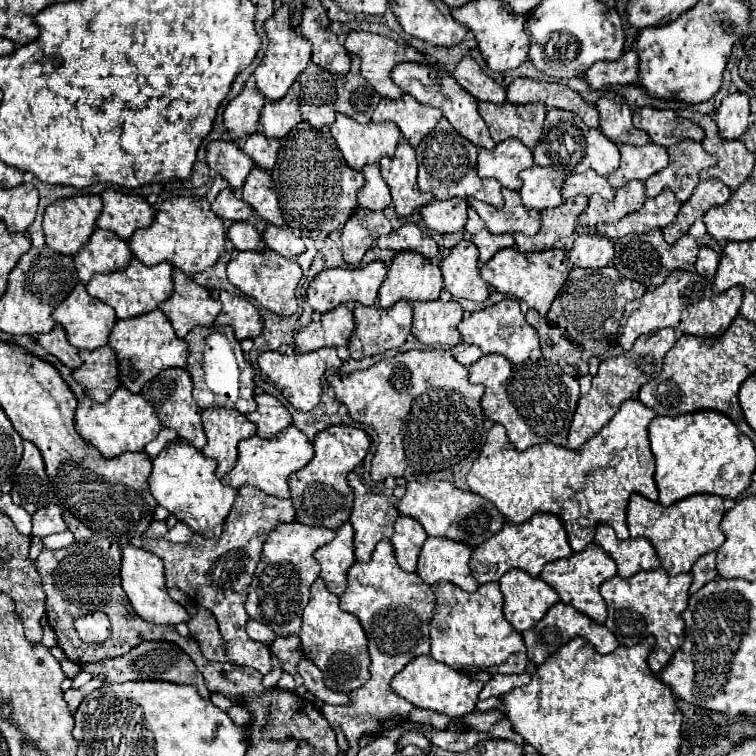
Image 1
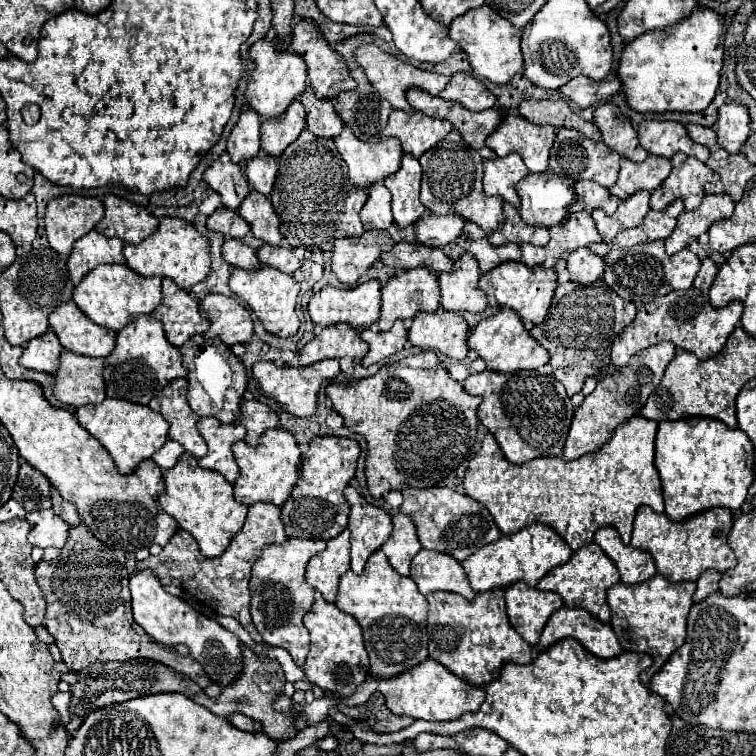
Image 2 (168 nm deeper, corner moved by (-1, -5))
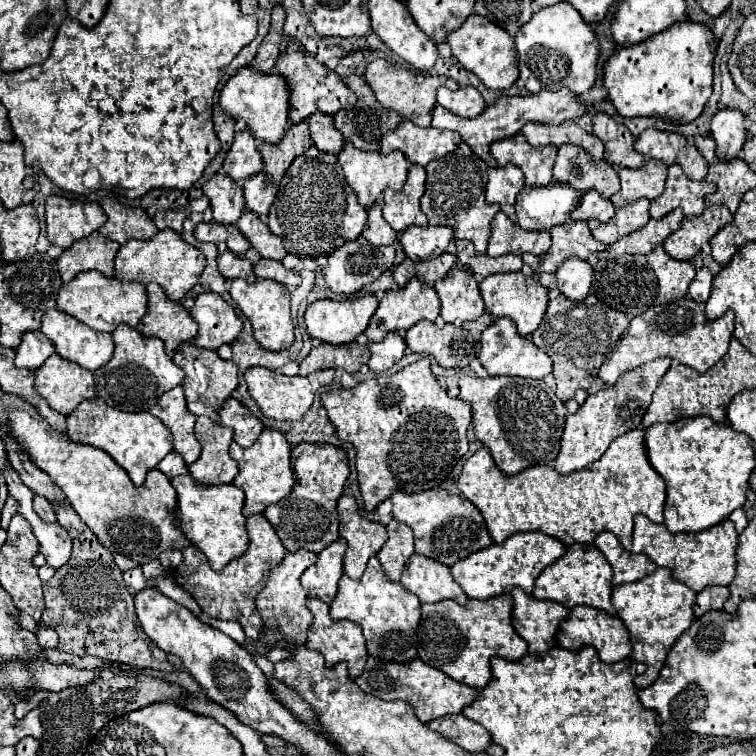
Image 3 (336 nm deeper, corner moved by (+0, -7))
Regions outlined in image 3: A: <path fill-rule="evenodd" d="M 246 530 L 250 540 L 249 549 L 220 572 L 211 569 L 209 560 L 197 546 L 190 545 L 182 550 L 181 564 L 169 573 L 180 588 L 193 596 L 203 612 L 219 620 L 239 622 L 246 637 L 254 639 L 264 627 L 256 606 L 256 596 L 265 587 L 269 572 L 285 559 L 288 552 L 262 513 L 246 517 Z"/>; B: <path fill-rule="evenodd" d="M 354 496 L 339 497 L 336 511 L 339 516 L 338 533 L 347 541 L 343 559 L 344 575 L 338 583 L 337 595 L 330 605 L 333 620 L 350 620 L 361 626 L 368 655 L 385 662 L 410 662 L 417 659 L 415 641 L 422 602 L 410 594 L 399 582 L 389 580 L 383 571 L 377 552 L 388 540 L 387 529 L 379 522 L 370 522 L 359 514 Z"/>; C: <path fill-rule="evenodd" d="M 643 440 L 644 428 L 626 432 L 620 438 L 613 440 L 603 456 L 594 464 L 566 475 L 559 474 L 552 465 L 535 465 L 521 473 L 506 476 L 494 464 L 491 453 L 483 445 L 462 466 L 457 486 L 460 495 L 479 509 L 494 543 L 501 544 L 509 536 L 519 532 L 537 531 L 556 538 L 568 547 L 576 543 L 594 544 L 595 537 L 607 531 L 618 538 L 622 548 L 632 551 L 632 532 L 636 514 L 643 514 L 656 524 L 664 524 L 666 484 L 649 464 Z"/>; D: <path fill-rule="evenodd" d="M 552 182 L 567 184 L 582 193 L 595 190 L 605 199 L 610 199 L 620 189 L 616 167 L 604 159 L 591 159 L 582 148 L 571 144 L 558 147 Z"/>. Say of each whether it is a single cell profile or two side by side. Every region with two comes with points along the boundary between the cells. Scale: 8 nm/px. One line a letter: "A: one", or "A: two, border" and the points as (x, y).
A: one
B: two, border (375, 557), (373, 556), (366, 563), (364, 571), (358, 579), (344, 575)
C: one
D: one

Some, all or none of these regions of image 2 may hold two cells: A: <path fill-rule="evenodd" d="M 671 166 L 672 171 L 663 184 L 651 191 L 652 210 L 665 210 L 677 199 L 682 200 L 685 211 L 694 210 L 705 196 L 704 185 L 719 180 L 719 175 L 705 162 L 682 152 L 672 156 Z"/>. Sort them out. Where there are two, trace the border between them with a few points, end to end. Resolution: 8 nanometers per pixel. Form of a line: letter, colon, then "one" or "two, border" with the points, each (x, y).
A: one

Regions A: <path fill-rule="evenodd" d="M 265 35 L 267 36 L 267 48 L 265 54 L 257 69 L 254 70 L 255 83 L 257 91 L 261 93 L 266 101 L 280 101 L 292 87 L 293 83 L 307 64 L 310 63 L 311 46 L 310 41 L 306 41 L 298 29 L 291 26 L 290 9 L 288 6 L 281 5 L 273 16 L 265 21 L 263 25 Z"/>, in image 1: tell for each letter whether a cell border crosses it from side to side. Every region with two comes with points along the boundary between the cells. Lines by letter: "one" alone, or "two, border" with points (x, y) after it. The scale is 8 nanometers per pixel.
A: one

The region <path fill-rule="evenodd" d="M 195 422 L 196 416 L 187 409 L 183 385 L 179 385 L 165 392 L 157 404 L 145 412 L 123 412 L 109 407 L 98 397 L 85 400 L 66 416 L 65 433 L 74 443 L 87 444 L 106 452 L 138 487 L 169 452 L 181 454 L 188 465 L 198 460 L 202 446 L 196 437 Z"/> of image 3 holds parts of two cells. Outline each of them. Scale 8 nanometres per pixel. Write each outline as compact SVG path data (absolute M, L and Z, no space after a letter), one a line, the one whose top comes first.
M183 385L165 392L148 411L168 428L173 437L174 452L181 454L185 463L189 465L198 460L202 446L194 429L196 416L187 409Z
M102 398L85 400L66 416L66 436L77 444L87 444L111 456L135 486L141 486L149 471L174 451L173 437L161 420L145 412L123 412L109 407Z

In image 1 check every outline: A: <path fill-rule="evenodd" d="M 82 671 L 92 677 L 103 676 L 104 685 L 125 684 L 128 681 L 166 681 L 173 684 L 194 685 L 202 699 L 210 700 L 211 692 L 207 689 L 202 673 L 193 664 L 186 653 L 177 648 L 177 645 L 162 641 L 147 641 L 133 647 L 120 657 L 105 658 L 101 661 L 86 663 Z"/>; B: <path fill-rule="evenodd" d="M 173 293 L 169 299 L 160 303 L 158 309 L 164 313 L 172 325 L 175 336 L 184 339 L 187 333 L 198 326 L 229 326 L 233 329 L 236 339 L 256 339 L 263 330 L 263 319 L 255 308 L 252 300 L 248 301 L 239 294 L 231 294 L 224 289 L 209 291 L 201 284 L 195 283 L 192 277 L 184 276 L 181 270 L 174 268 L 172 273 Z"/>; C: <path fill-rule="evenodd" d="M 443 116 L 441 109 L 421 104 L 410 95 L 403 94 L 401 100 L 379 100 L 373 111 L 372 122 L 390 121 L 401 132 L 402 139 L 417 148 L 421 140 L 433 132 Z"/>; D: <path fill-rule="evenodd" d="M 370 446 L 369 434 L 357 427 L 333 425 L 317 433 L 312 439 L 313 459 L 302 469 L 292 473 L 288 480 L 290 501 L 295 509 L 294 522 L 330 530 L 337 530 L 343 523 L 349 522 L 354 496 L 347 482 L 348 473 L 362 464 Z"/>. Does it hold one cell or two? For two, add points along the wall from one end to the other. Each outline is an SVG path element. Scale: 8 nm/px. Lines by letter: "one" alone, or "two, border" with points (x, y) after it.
A: one
B: two, border (210, 292), (210, 296), (220, 303), (220, 310), (216, 314), (212, 322), (213, 324)
C: one
D: one

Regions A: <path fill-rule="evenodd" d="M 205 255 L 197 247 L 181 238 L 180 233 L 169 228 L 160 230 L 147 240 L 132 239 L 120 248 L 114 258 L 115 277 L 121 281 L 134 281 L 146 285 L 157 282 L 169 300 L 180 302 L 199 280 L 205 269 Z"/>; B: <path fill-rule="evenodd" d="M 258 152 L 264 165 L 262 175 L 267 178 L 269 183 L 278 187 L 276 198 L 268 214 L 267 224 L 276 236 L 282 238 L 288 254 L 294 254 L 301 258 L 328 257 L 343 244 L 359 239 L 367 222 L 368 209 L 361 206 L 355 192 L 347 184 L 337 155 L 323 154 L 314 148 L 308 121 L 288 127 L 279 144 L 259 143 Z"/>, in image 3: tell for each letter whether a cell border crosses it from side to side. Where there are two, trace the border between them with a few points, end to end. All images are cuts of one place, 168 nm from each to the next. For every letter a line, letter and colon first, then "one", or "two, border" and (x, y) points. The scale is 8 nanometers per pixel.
A: one
B: two, border (313, 147), (298, 156), (288, 166), (278, 186)

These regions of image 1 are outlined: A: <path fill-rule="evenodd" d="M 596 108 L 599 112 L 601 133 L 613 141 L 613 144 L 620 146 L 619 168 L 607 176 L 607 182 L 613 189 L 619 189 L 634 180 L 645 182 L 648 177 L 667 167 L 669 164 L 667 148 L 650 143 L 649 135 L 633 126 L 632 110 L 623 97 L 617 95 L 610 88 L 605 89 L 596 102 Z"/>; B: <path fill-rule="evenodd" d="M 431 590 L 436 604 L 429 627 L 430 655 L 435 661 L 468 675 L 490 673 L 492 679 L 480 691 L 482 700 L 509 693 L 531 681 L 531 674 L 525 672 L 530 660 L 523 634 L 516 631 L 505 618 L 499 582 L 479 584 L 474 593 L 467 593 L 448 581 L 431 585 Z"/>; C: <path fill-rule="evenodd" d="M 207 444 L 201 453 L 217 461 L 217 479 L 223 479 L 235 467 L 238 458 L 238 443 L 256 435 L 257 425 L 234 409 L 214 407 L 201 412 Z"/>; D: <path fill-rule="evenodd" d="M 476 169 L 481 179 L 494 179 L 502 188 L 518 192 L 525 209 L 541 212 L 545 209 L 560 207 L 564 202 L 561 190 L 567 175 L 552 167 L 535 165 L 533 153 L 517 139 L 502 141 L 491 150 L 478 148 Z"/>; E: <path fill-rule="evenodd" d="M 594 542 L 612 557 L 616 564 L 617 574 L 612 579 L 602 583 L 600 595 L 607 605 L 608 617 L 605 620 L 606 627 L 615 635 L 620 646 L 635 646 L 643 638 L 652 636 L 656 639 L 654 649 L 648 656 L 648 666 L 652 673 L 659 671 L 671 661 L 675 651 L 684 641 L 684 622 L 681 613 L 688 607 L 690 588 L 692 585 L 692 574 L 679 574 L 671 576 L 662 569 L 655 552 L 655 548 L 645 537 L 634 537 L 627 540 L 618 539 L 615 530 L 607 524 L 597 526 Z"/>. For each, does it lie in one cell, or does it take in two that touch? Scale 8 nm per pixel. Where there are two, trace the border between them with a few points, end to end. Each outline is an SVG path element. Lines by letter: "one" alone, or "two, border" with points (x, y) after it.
A: two, border (649, 143), (646, 142), (642, 145), (624, 143), (619, 145)
B: two, border (524, 672), (496, 673), (491, 675)
C: one
D: two, border (534, 164), (525, 168), (518, 175), (520, 180), (518, 191)
E: two, border (659, 567), (642, 570), (630, 577), (616, 576)

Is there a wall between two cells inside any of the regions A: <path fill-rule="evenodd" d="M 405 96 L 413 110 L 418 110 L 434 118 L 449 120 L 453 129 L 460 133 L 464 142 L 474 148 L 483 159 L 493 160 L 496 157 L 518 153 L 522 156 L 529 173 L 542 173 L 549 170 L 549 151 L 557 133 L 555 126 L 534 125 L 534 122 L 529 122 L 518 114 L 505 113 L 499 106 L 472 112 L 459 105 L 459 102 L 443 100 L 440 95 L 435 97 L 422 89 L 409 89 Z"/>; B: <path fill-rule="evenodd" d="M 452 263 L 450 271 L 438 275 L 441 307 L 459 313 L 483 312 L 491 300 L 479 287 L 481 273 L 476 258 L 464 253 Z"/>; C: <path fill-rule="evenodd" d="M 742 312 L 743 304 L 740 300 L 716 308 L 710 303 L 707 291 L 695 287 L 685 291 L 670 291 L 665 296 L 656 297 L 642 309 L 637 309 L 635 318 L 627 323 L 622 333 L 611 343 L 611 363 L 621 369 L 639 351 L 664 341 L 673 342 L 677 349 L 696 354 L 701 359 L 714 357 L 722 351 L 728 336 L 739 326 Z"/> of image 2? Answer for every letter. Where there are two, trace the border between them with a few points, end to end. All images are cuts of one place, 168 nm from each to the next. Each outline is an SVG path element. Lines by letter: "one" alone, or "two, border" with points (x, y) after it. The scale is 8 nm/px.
A: two, border (504, 112), (497, 125), (484, 141), (485, 145), (497, 156)
B: one
C: one

